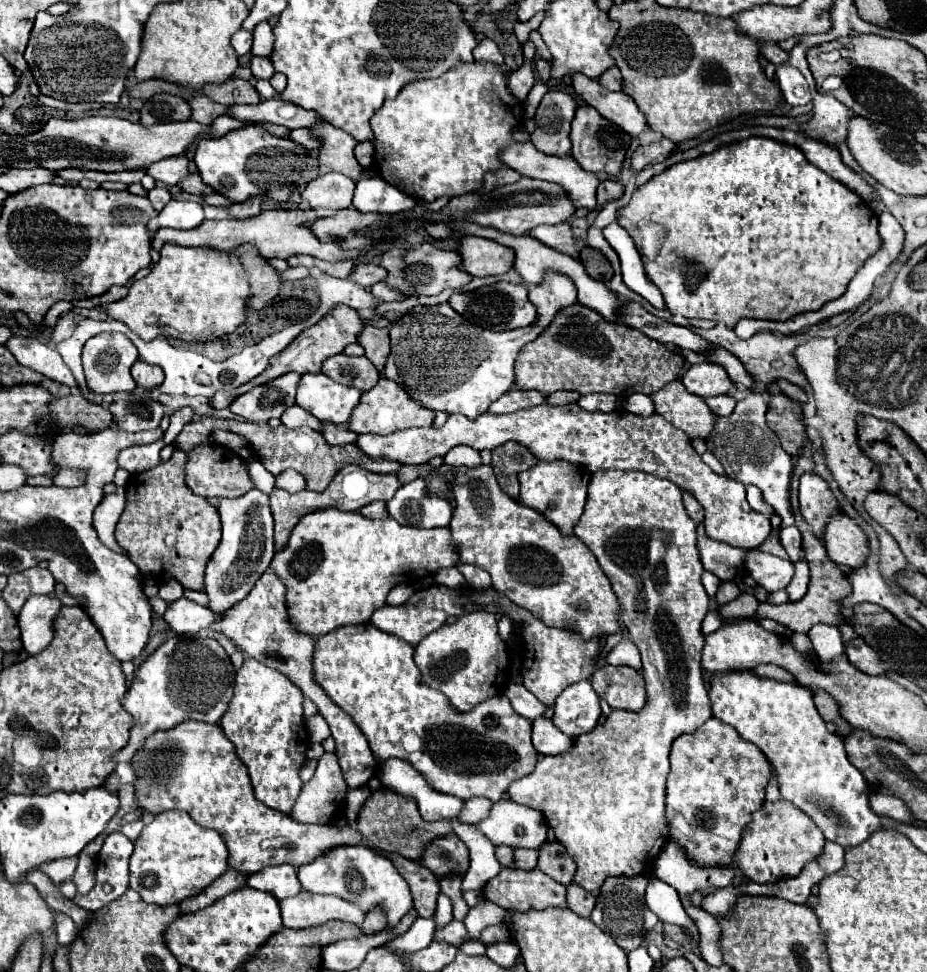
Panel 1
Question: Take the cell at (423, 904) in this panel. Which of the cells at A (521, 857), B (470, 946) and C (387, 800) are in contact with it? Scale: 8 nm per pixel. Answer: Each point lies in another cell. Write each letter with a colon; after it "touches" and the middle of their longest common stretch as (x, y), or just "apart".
A: apart
B: apart
C: touches (399, 854)

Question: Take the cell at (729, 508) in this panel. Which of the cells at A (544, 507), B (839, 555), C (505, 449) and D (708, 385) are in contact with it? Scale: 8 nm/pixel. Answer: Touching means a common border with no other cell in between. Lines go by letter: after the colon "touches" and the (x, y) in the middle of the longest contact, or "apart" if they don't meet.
A: touches (567, 461)
B: apart
C: touches (520, 443)
D: apart

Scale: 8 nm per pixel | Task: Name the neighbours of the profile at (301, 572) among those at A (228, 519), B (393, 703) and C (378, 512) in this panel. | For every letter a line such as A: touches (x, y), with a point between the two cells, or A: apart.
A: touches (271, 561)
B: touches (343, 625)
C: touches (372, 518)

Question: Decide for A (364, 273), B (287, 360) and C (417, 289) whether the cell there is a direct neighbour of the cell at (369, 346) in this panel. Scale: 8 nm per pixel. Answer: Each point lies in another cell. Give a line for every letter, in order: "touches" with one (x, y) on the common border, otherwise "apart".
A: apart
B: touches (360, 331)
C: apart

